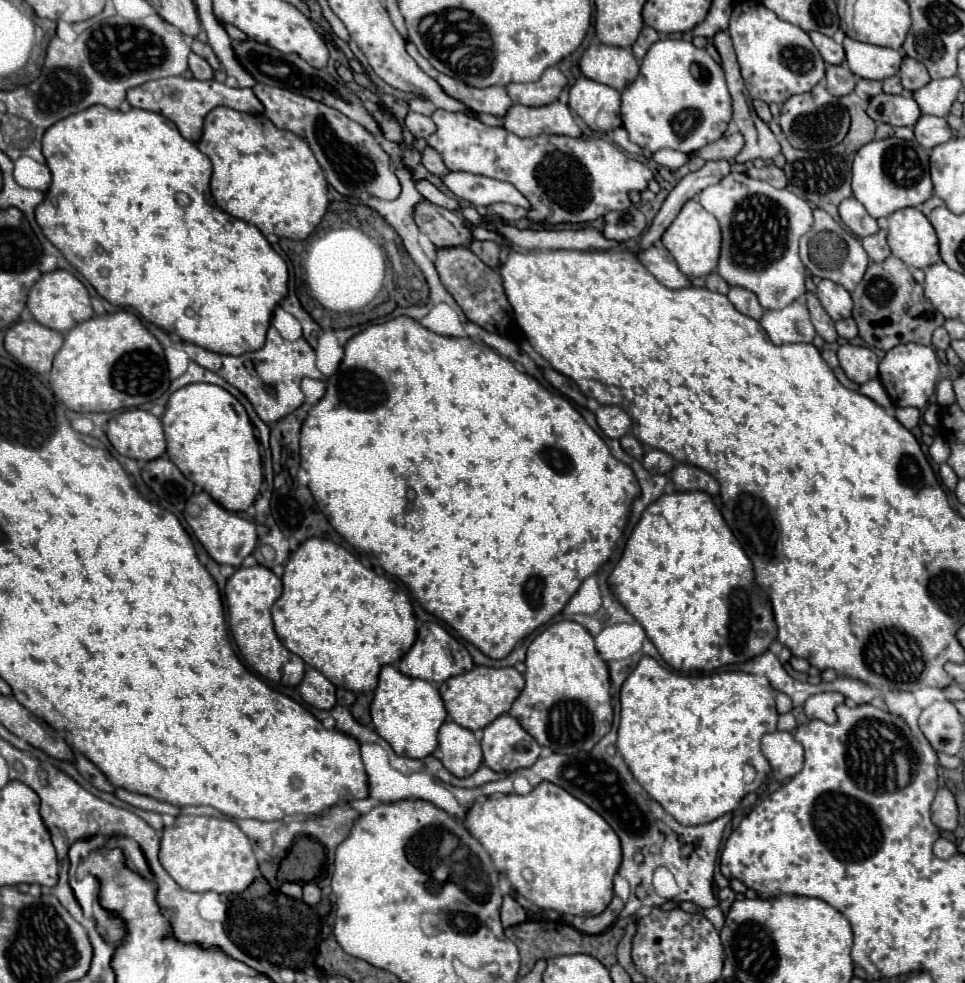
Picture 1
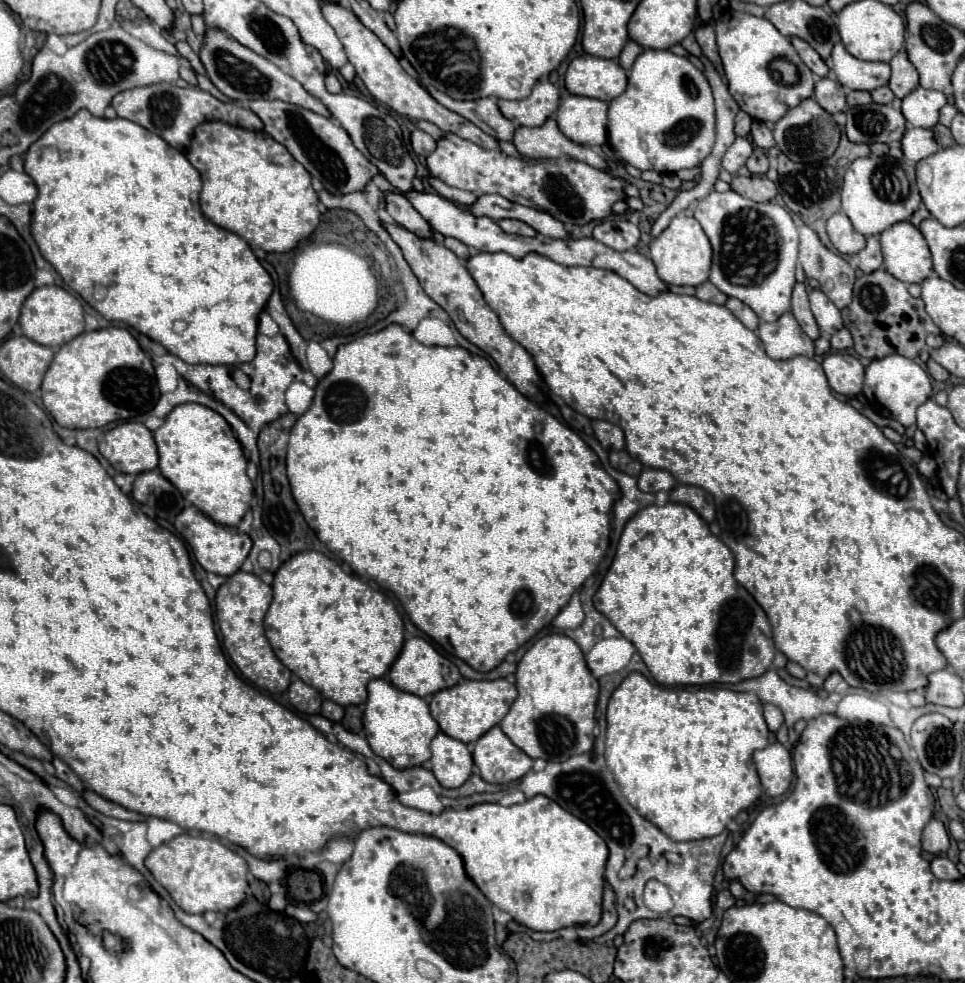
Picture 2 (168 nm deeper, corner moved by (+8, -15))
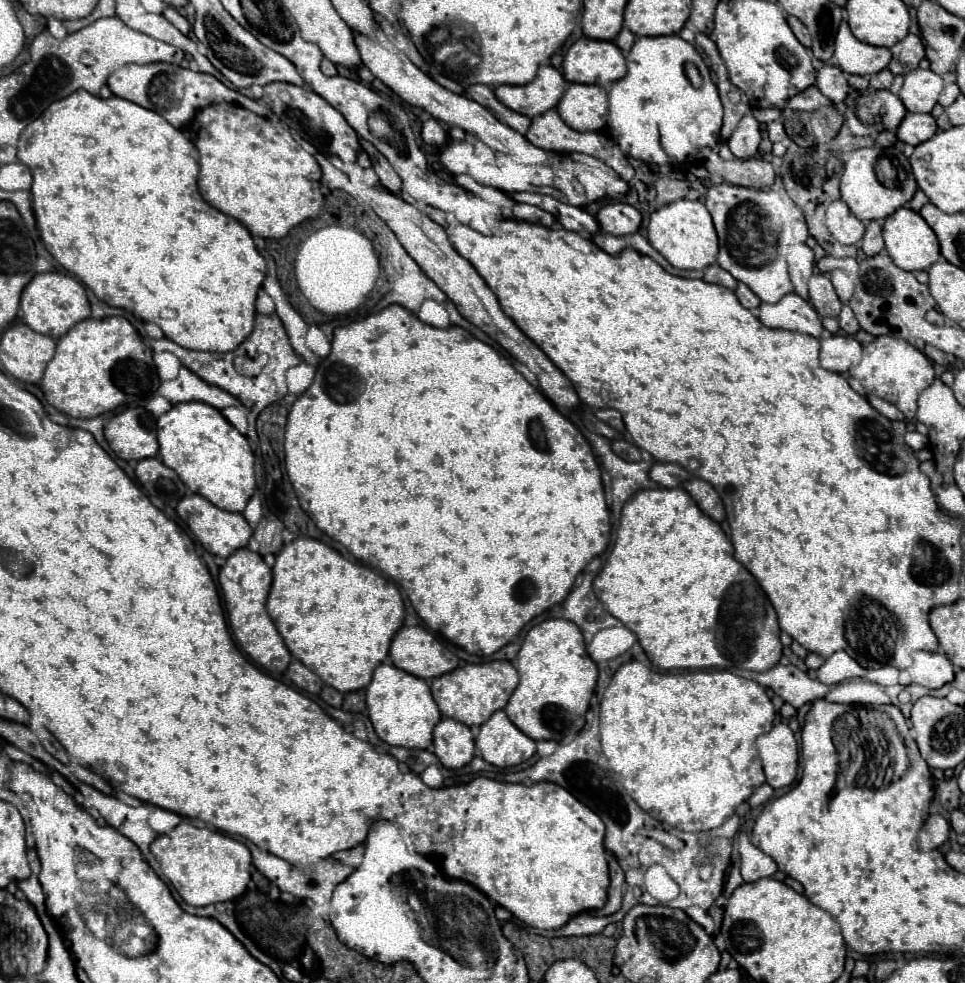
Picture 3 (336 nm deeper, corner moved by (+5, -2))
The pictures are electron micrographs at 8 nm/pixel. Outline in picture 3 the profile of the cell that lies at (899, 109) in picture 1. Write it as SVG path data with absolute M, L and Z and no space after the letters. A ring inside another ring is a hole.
M889 89L851 91L847 103L849 109L845 113L845 121L853 135L875 137L879 131L897 129L907 113L901 99Z

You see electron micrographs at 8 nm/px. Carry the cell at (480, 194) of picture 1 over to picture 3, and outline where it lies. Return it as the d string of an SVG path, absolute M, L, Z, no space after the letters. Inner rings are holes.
M507 193L511 195L515 201L519 203L529 203L535 207L541 207L543 211L549 211L551 215L555 215L557 223L561 227L565 227L567 231L575 231L575 233L583 233L583 235L593 235L599 231L599 225L595 221L593 215L589 215L587 211L573 207L569 203L563 203L551 195L541 195L541 193Z

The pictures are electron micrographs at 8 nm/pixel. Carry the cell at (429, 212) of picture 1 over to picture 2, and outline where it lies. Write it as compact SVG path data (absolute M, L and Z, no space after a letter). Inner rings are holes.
M386 194L386 212L396 220L396 224L400 224L402 228L406 228L408 232L414 232L418 238L430 238L432 240L432 226L422 220L420 212L406 200L406 196L402 194Z

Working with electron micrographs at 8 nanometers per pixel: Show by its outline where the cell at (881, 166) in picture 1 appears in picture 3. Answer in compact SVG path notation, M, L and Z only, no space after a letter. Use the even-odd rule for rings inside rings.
M861 147L855 149L847 155L845 161L845 171L841 175L841 195L843 201L849 205L851 213L861 219L861 221L873 221L873 219L885 219L887 215L895 213L903 203L911 201L915 191L917 191L917 181L911 173L911 169L897 165L897 183L887 187L877 179L875 173L875 161L879 157L879 149L877 147Z

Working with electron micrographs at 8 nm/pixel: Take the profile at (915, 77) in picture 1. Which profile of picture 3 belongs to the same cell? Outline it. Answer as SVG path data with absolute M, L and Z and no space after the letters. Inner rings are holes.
M909 33L905 39L901 39L899 43L895 43L891 47L891 51L893 51L893 59L889 63L889 71L893 75L903 75L903 73L919 67L921 59L925 57L923 43L913 33Z

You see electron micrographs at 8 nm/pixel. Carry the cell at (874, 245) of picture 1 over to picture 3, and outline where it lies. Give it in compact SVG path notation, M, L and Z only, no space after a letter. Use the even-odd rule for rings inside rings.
M869 221L867 231L861 239L861 251L865 255L877 255L879 251L883 251L883 237L881 237L881 223L879 221Z

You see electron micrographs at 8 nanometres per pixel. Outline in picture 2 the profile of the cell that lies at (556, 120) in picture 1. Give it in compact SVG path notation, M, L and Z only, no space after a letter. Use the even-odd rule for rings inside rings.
M548 118L544 126L538 128L526 128L526 126L516 128L512 142L516 150L526 158L534 158L534 160L572 158L572 160L586 162L594 168L608 168L606 160L600 154L596 154L592 148L580 146L570 138L566 138L560 132L554 118Z

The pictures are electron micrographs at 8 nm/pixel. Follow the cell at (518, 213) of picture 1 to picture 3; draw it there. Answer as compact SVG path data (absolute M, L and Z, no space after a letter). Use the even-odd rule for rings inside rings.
M517 203L517 205L515 205L513 217L519 219L519 221L529 221L529 223L547 225L547 227L553 227L553 225L557 223L551 213L539 209L539 207L533 207L533 205L525 205L525 203Z

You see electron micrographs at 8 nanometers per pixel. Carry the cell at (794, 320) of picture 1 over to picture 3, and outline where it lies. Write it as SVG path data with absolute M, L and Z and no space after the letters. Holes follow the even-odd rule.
M787 293L779 303L761 303L755 311L755 315L771 329L789 329L807 333L813 337L821 337L823 325L817 317L817 311L813 305L809 305L805 299L801 299L797 293Z

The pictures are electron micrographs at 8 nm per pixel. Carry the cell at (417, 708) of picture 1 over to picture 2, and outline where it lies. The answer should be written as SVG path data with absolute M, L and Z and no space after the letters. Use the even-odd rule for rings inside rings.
M384 678L370 680L368 684L363 727L370 748L398 770L422 766L430 760L430 742L440 730L438 722L430 716L430 708L424 698L402 692Z

